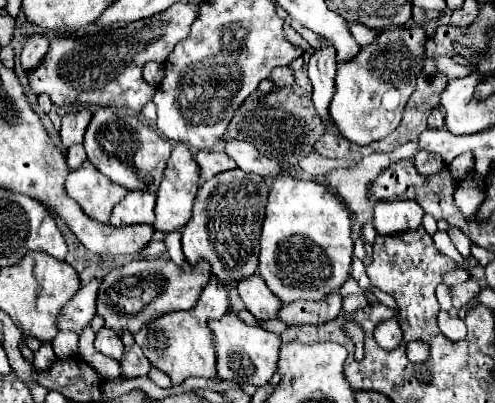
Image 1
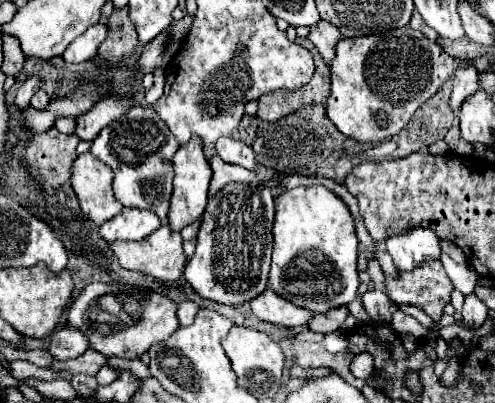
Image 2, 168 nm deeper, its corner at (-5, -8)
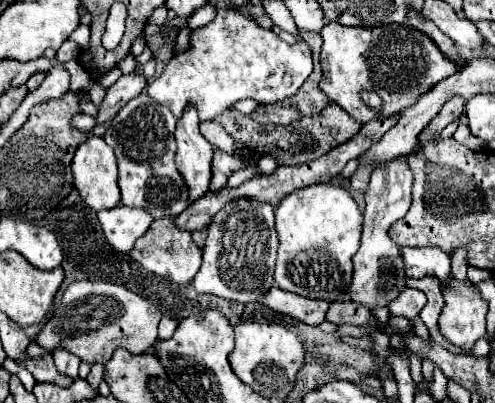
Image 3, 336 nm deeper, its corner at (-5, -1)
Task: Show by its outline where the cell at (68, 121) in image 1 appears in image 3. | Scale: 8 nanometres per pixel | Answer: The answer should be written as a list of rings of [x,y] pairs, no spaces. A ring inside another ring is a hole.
[[[122,75],[114,85],[110,85],[106,89],[106,95],[102,99],[102,103],[98,105],[98,115],[96,115],[96,123],[108,123],[112,121],[112,117],[132,99],[138,97],[142,93],[142,89],[146,87],[146,79],[142,75]]]

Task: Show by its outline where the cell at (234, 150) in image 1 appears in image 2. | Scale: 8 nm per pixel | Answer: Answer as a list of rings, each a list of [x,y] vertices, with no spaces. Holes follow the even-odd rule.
[[[224,136],[216,142],[216,152],[228,164],[238,164],[238,166],[244,166],[244,168],[254,168],[258,164],[252,148],[230,138],[230,136]]]

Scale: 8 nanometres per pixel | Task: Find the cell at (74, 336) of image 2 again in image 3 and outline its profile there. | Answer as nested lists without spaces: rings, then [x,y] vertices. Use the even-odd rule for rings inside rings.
[[[62,347],[54,349],[54,351],[52,351],[52,357],[54,357],[54,363],[56,363],[56,367],[58,367],[60,373],[64,373],[64,375],[68,375],[68,377],[72,377],[72,379],[78,377],[80,357],[76,357],[74,353],[70,353],[68,349],[62,349]]]

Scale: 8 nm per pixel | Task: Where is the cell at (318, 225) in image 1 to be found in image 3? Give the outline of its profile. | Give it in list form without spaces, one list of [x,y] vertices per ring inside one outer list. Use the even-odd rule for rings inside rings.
[[[316,183],[284,197],[276,207],[276,231],[280,239],[274,281],[280,289],[336,301],[348,293],[352,281],[352,257],[358,249],[362,211],[354,197],[340,185]]]

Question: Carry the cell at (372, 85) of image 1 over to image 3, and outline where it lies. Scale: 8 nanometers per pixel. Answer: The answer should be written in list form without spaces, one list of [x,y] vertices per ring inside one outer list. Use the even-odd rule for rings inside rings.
[[[328,23],[322,35],[322,81],[320,89],[340,105],[350,117],[362,125],[370,119],[384,119],[412,107],[420,95],[430,91],[442,79],[460,71],[460,63],[448,59],[438,45],[410,25],[382,25],[382,27],[344,27]]]

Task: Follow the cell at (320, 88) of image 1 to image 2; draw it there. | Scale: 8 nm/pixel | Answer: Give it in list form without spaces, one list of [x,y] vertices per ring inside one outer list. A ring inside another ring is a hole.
[[[320,20],[320,24],[316,24],[316,28],[310,28],[308,38],[318,48],[324,62],[330,64],[332,58],[334,58],[334,46],[340,40],[340,30],[334,24],[328,24],[328,22]]]

